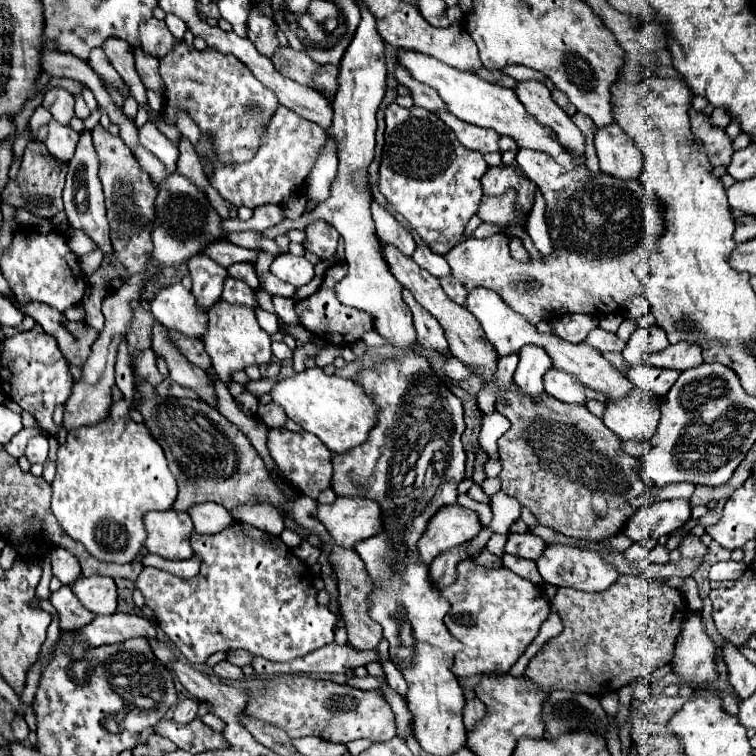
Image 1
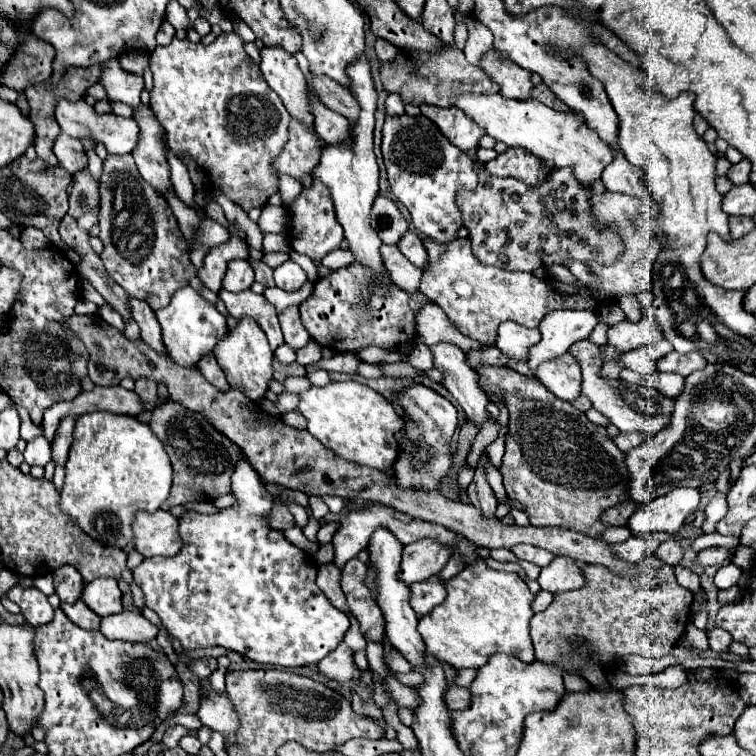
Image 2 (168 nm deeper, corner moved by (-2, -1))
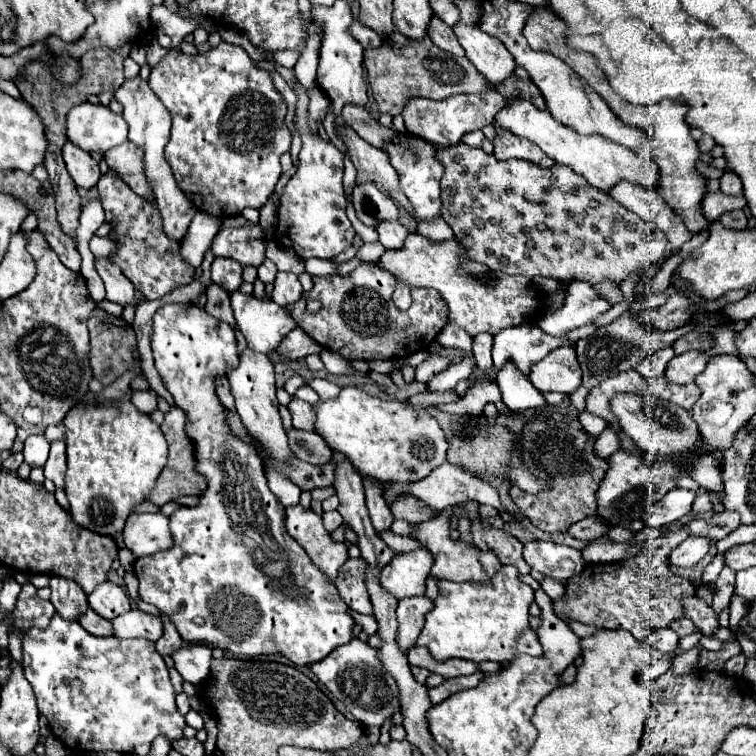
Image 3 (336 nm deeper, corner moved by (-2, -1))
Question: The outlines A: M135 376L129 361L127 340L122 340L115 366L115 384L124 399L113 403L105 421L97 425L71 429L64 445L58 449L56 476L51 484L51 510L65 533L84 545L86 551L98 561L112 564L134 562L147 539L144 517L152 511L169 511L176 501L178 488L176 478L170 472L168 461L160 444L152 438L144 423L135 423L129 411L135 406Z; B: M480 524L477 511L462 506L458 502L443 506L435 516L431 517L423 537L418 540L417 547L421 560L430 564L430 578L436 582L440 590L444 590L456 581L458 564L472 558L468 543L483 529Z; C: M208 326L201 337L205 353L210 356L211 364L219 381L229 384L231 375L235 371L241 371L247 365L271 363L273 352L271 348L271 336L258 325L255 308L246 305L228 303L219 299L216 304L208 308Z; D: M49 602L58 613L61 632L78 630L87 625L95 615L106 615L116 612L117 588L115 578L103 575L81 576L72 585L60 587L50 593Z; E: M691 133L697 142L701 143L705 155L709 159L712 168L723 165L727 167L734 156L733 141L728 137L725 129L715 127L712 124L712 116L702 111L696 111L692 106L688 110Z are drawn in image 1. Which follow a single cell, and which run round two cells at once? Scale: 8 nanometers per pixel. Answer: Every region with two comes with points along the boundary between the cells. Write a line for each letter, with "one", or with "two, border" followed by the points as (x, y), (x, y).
A: one
B: two, border (467, 543), (464, 541), (452, 548), (444, 549), (429, 563)
C: one
D: two, border (69, 585), (71, 592), (95, 614)
E: one

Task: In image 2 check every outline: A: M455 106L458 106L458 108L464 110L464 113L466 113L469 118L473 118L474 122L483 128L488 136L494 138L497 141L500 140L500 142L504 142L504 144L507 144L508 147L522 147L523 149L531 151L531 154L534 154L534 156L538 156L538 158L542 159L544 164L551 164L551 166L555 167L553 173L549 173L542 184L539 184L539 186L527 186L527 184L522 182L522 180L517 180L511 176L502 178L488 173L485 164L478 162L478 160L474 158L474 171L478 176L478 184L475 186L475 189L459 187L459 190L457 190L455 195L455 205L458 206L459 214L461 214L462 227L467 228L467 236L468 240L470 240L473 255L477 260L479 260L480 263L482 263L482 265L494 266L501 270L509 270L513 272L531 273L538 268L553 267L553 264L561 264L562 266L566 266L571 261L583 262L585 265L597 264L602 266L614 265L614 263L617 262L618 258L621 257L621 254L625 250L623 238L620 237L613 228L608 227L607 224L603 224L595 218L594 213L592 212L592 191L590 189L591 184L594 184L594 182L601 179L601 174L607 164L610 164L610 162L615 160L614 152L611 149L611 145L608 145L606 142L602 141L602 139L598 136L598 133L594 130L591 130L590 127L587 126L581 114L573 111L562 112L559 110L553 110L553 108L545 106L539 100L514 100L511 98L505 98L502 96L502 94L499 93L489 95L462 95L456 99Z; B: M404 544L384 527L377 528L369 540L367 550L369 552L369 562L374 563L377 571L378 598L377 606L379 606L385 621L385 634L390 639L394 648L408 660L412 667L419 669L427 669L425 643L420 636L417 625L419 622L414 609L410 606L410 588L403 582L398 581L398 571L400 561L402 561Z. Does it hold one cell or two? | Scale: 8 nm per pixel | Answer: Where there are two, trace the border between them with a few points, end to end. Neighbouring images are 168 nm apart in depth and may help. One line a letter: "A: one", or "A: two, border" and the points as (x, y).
A: two, border (555, 168), (570, 166), (574, 175), (589, 187)
B: one

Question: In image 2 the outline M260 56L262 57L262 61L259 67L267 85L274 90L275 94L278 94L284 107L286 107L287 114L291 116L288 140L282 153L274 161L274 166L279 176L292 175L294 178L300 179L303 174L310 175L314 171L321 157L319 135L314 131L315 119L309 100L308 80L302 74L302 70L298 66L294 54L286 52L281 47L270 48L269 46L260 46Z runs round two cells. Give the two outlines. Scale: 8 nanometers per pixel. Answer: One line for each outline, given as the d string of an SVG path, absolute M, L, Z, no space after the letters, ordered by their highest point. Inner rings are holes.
M260 46L260 71L266 83L281 98L287 114L308 129L315 129L307 79L294 54L281 47Z
M291 118L288 140L282 153L274 161L278 175L292 175L297 179L303 174L310 175L319 164L319 145L319 135L313 129L308 129L298 120Z

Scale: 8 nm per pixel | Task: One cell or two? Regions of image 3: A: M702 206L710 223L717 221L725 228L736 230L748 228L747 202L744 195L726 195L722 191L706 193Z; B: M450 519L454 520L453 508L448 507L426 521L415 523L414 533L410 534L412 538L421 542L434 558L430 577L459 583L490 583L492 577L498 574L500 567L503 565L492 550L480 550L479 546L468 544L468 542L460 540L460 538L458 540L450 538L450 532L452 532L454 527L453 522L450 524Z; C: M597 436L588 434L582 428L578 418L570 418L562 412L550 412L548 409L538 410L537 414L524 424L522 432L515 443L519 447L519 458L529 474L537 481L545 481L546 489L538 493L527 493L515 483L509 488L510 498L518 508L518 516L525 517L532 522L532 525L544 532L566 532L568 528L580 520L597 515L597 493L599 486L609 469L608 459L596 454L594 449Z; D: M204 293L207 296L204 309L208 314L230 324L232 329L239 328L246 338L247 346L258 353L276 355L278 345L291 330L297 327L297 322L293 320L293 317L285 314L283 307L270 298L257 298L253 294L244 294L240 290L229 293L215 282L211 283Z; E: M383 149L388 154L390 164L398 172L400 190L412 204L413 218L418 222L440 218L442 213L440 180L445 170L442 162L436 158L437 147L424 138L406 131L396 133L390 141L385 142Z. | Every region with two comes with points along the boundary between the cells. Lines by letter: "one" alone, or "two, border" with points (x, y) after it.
A: two, border (745, 211), (742, 209), (728, 210), (717, 220)
B: one
C: one
D: two, border (230, 293), (231, 309), (238, 327)
E: one

